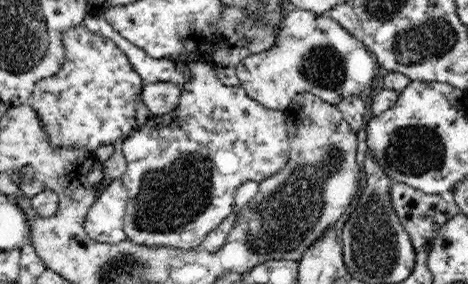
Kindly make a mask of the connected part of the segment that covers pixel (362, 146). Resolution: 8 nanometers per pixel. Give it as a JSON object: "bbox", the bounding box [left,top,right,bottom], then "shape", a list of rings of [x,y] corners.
{"bbox":[337,96,369,164],"shape":[[[350,96],[339,102],[337,107],[343,114],[344,120],[348,122],[354,133],[358,136],[356,156],[358,164],[362,164],[367,153],[367,133],[365,130],[369,122],[366,120],[366,106],[364,105],[364,101],[359,96]]]}

